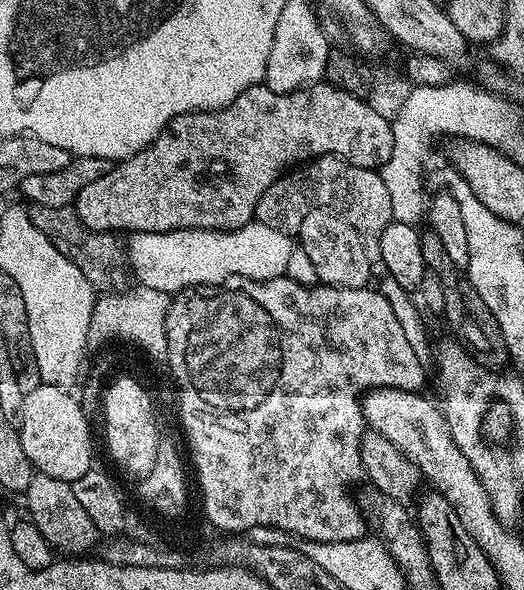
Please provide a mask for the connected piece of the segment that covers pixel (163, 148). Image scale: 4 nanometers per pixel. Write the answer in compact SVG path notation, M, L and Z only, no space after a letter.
M265 85L250 87L245 93L238 95L228 107L220 107L217 111L190 111L184 115L173 117L163 128L163 132L136 155L130 155L128 159L116 162L111 168L111 174L105 177L97 177L93 185L85 185L81 193L77 193L73 204L77 217L89 230L122 233L165 233L166 231L236 231L238 227L244 227L246 223L255 219L257 201L280 177L292 170L300 161L310 161L320 155L338 155L340 159L348 159L358 167L370 167L380 169L383 167L393 152L392 120L382 115L375 107L367 104L366 98L343 91L339 87L330 85L312 85L301 91L291 91L287 95L273 93Z

